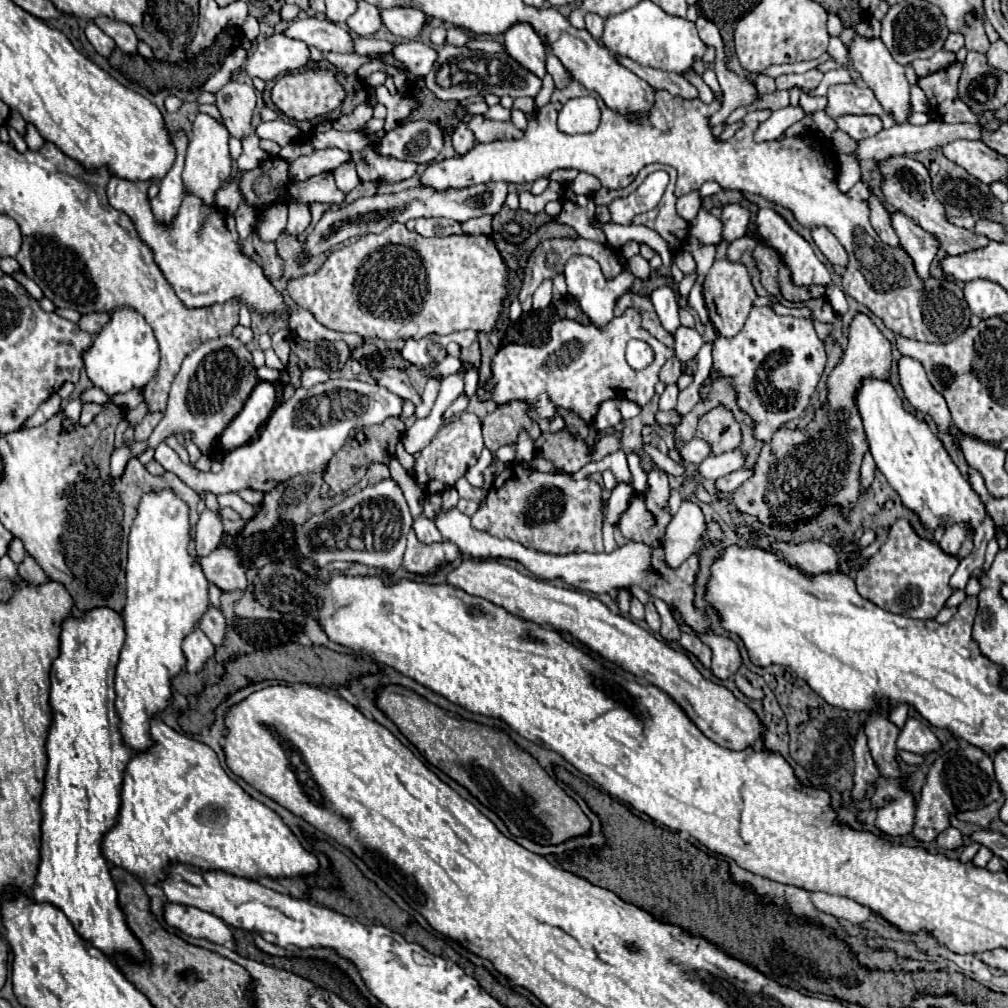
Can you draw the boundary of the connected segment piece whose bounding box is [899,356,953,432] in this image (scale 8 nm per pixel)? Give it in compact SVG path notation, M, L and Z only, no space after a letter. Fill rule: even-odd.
M903 356L899 360L899 380L911 406L923 414L929 414L937 424L939 432L949 432L953 426L951 412L945 398L927 380L923 366L917 360Z

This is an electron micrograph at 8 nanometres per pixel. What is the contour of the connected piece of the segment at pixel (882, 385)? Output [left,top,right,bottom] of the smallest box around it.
[855,380,985,534]

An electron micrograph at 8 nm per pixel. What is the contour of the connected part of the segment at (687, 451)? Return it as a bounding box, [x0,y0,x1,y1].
[679,438,711,466]

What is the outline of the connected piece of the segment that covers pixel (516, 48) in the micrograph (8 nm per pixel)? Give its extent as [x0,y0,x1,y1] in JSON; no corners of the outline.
[505,24,545,78]

